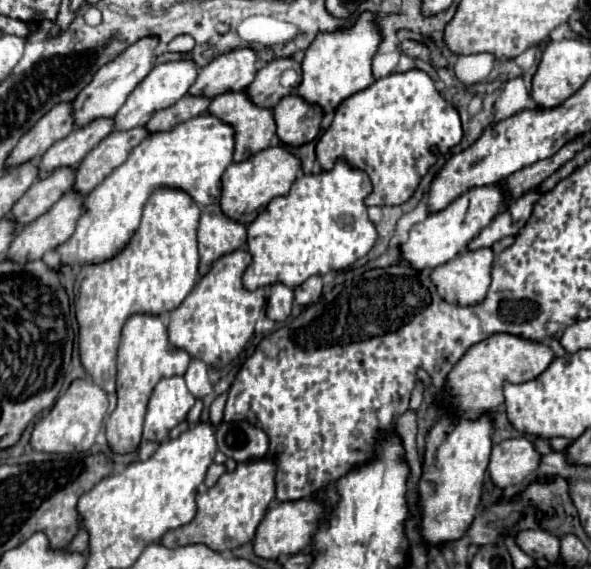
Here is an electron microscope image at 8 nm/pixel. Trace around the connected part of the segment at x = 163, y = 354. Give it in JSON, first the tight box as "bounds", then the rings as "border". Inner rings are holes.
{"bounds":[106,314,190,454],"border":[[[132,314],[124,328],[122,340],[118,348],[117,362],[117,406],[106,420],[106,436],[108,444],[114,452],[126,454],[134,452],[142,438],[142,422],[146,416],[148,398],[160,378],[170,378],[176,374],[184,374],[190,362],[190,354],[170,344],[168,330],[160,316],[154,314]]]}

